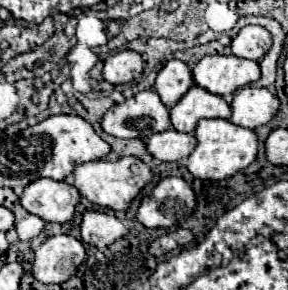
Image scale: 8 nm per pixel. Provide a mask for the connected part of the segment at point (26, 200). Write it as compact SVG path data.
M37 179L25 187L21 195L21 205L39 215L49 223L67 223L75 215L75 207L79 205L79 189L65 181L53 179Z

